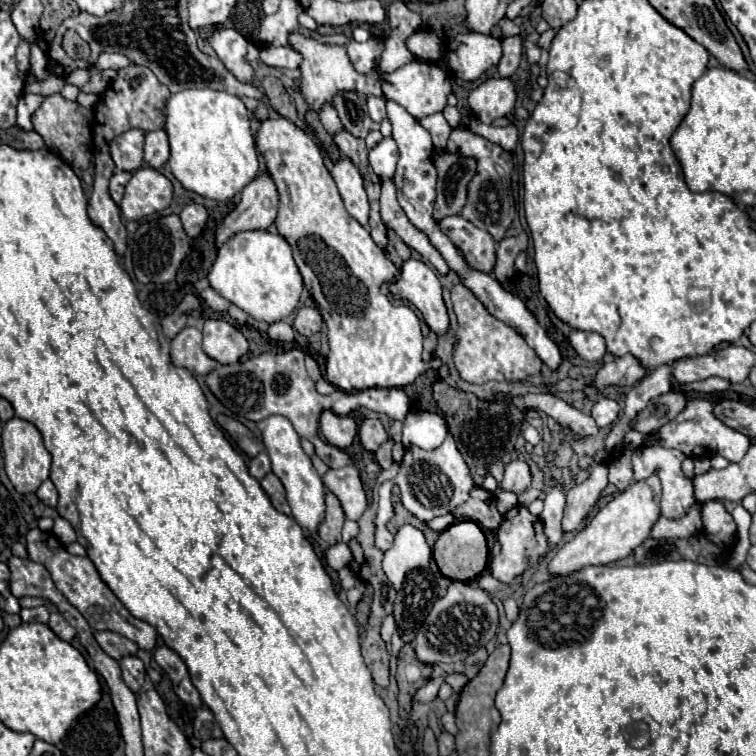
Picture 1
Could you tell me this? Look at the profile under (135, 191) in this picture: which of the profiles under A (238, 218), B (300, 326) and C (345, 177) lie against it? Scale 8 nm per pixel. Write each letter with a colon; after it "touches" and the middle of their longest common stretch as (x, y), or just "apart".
A: apart
B: apart
C: apart

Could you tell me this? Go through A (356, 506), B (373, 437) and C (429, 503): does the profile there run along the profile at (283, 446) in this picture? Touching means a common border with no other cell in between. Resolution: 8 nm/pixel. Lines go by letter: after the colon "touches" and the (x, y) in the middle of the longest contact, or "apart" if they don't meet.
A: touches (323, 483)
B: apart
C: apart

